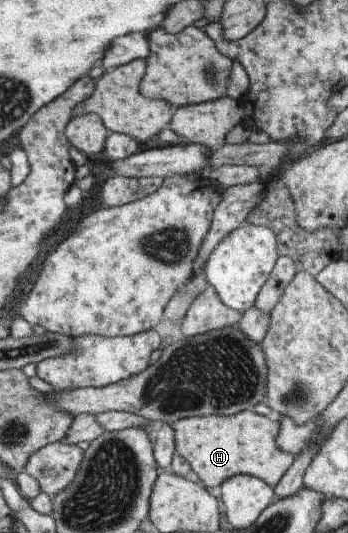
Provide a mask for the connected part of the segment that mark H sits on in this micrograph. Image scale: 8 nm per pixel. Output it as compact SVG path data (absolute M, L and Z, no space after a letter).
M243 410L230 416L193 416L171 425L175 454L182 457L206 489L216 490L230 477L245 474L264 481L272 489L291 467L293 456L276 446L279 421Z

